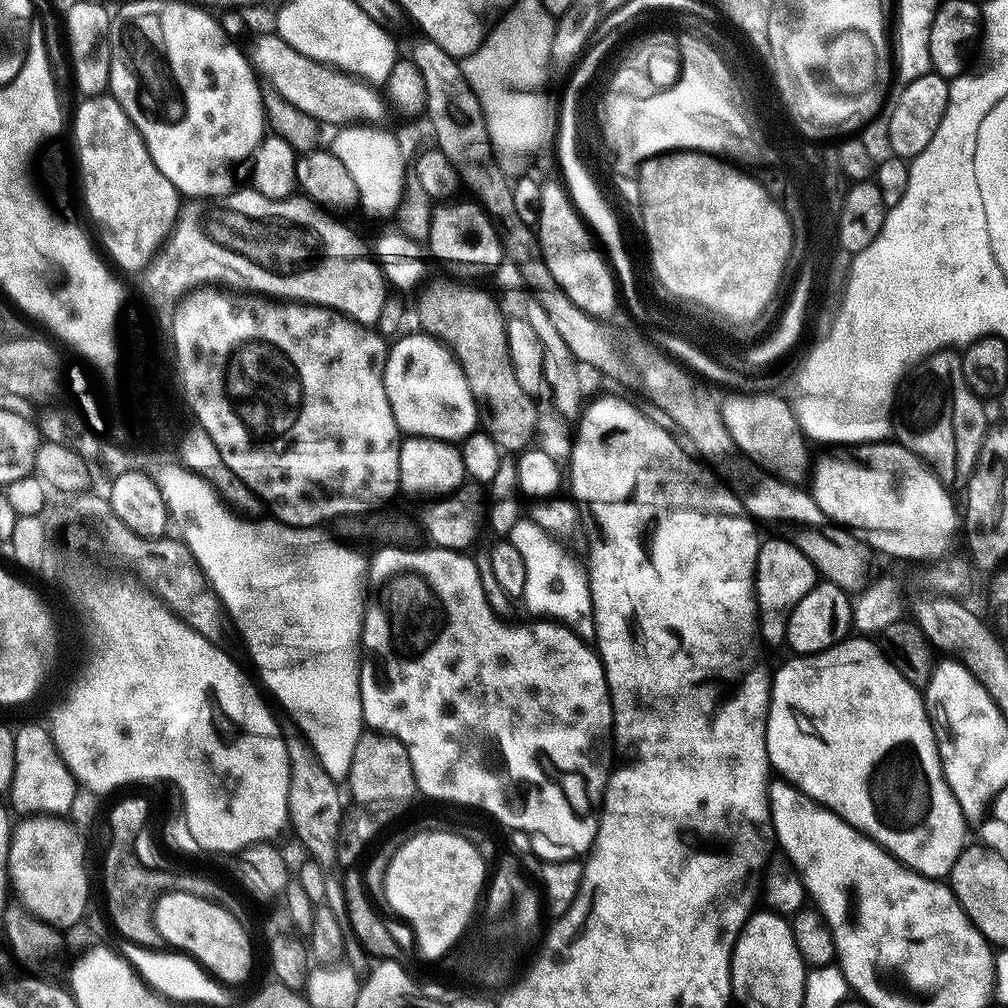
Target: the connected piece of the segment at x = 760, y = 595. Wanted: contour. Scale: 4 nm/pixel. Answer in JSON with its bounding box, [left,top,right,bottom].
[756,539,818,645]

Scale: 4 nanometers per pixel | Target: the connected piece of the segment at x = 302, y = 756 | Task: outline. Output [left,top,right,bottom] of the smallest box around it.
[284,731,345,866]

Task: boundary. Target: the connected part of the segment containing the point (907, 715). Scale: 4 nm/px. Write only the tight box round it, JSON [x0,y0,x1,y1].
[766,638,970,878]

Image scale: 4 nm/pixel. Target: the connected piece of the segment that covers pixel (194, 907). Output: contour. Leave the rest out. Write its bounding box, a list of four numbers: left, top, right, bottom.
[152,892,248,986]

